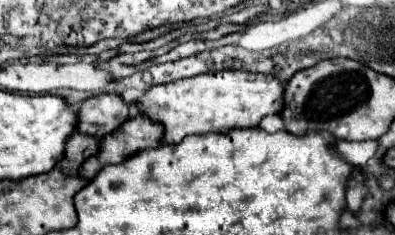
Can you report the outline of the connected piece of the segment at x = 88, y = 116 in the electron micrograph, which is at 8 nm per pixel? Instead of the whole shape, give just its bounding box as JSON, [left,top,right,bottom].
[76,95,128,139]

